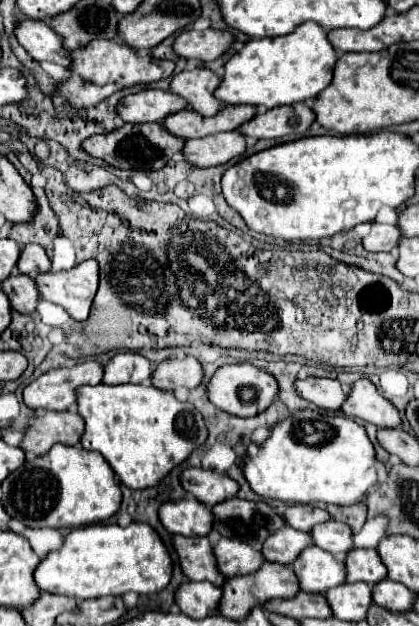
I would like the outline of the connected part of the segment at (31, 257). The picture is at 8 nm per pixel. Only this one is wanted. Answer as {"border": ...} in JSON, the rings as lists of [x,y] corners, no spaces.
{"border":[[[29,243],[29,245],[23,247],[21,257],[17,261],[19,273],[25,273],[29,277],[37,277],[39,273],[45,273],[49,269],[51,269],[51,261],[49,261],[49,257],[47,257],[47,253],[41,245]]]}

